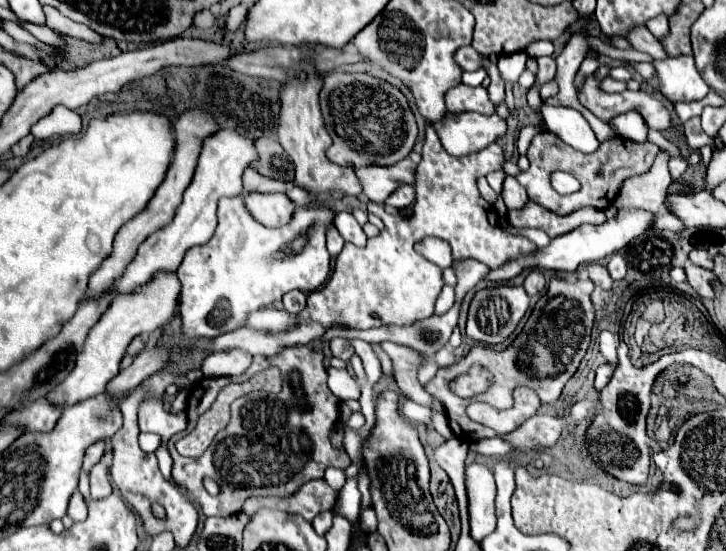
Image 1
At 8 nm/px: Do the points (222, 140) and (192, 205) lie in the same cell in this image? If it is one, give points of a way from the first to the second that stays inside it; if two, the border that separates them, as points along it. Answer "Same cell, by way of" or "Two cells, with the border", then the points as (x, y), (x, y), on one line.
Same cell, by way of (212, 171)

